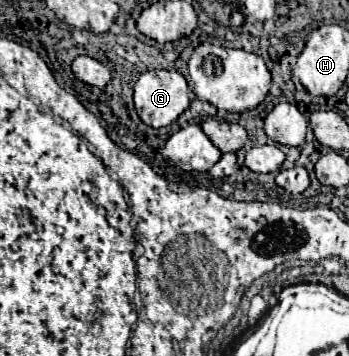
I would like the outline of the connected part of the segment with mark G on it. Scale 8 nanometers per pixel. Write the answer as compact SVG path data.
M151 70L135 84L133 102L143 124L163 128L175 122L189 108L189 86L175 70Z

